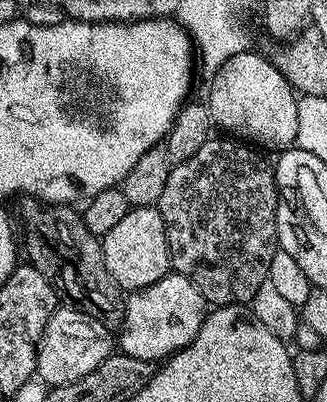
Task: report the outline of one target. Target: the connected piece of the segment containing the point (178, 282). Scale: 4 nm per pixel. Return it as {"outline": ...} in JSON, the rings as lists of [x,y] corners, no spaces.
{"outline":[[[174,273],[161,277],[161,281],[149,285],[145,289],[130,292],[126,299],[121,307],[121,326],[117,331],[117,347],[122,354],[137,357],[146,363],[166,360],[175,352],[190,345],[193,337],[197,337],[203,324],[203,317],[209,310],[209,304],[197,289],[197,285],[193,285],[193,281],[189,281],[184,275]]]}

